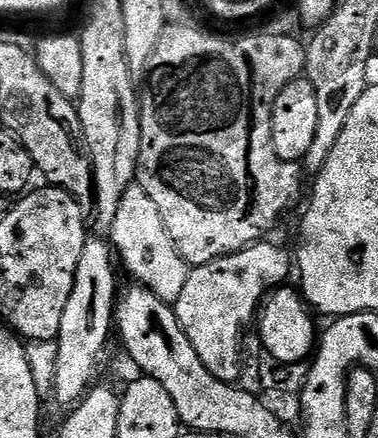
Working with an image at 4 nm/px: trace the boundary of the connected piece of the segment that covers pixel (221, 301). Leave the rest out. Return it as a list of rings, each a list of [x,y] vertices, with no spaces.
[[[270,240],[255,242],[244,250],[190,270],[184,289],[173,303],[174,314],[188,340],[192,340],[196,356],[204,360],[204,368],[208,368],[212,376],[222,382],[237,383],[244,357],[242,333],[253,318],[255,321],[267,295],[281,287],[289,274],[292,274],[291,251],[289,254],[284,247],[273,246]]]

